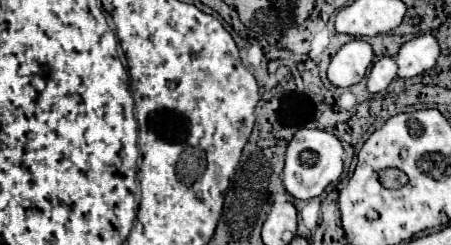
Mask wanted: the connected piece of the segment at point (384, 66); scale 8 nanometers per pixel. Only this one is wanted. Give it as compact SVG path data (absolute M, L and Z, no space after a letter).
M382 57L378 59L372 69L370 69L370 77L368 77L368 91L370 93L380 93L384 91L392 79L396 79L398 73L398 65L394 63L394 57Z

